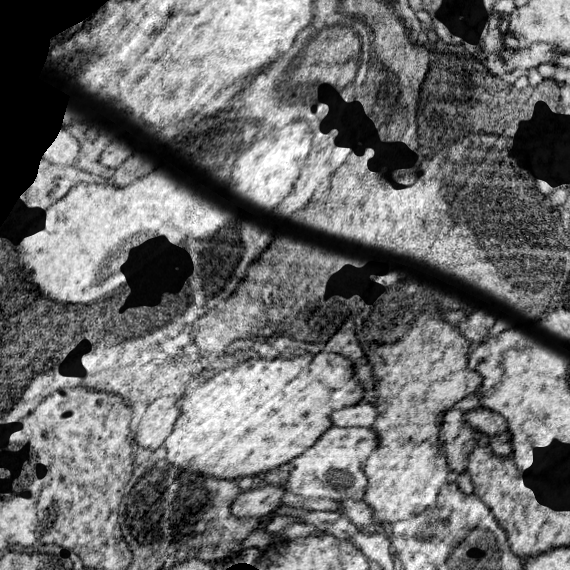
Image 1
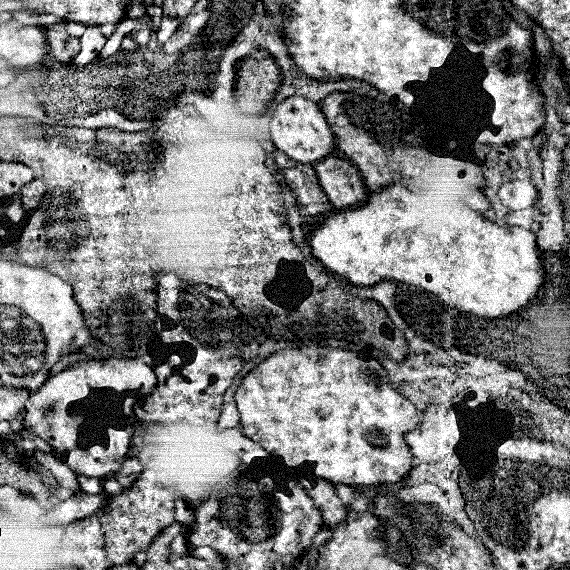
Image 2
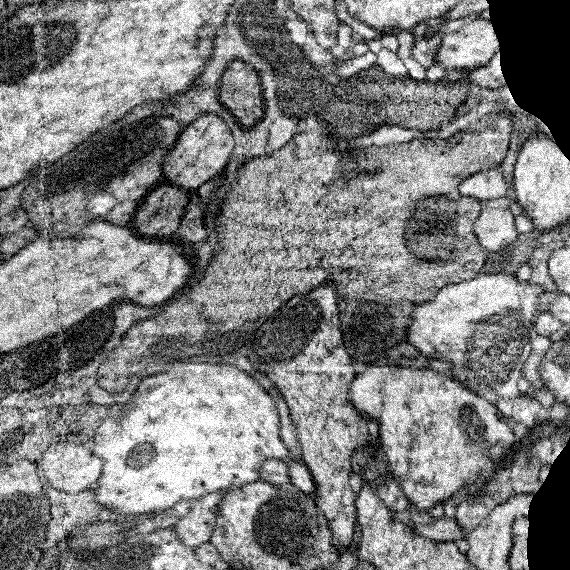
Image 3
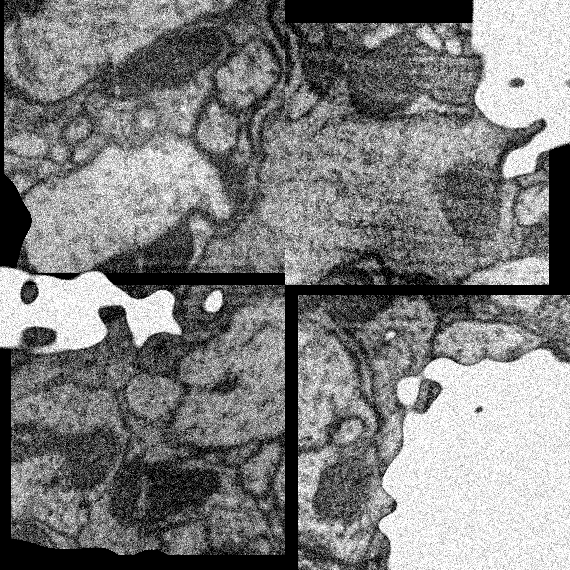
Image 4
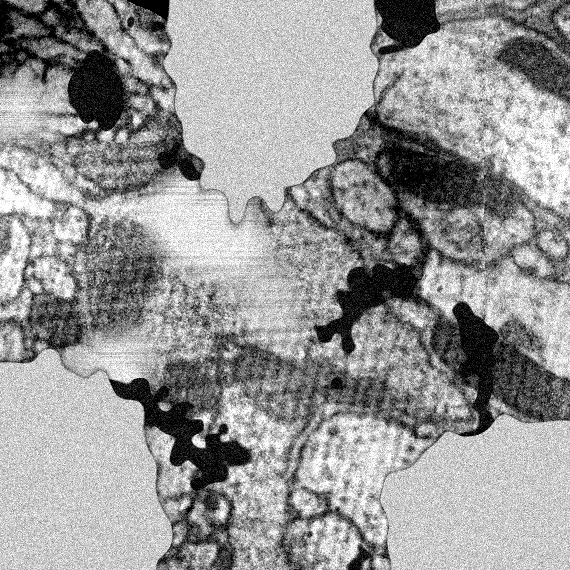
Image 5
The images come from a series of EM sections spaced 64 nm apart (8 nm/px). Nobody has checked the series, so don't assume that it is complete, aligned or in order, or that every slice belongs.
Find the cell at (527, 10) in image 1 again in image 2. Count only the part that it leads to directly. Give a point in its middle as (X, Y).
(24, 46)

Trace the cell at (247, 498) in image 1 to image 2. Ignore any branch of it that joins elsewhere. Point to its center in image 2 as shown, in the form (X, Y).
(329, 505)

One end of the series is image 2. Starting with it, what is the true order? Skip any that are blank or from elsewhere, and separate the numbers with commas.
2, 3, 4, 5, 1

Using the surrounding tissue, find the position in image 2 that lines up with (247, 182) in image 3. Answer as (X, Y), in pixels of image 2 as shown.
(262, 167)

